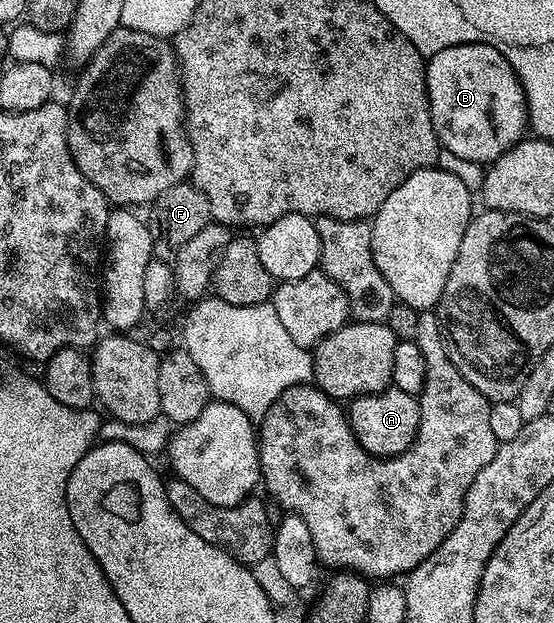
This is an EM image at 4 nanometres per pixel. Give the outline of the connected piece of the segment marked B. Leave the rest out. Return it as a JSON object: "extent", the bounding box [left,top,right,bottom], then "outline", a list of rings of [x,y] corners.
{"extent":[426,42,529,164],"outline":[[[470,42],[430,55],[426,63],[431,119],[443,150],[476,164],[490,164],[509,148],[523,141],[529,130],[527,94],[523,91],[523,83],[511,67],[510,57],[504,51],[487,42]]]}

